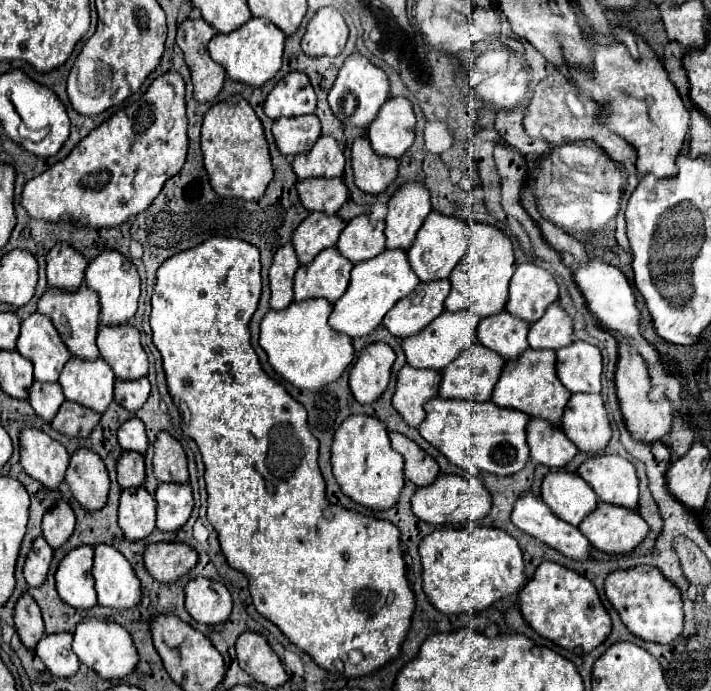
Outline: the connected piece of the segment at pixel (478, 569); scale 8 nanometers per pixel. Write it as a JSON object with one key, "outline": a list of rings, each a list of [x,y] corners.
{"outline":[[[463,526],[463,528],[439,528],[431,532],[431,536],[423,538],[419,544],[421,566],[423,566],[423,592],[429,602],[443,614],[467,613],[473,615],[481,612],[497,602],[499,598],[507,598],[521,590],[525,582],[523,574],[523,554],[517,546],[517,540],[507,532],[487,526]]]}

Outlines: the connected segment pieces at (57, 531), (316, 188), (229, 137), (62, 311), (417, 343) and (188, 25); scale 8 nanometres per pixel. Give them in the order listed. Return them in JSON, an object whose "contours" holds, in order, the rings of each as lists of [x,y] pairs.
{"contours":[[[[59,500],[49,512],[43,514],[43,536],[51,544],[51,548],[59,548],[67,542],[75,528],[75,514],[65,500]]],[[[311,178],[311,180],[299,180],[297,182],[297,194],[301,204],[309,210],[309,212],[327,212],[327,214],[335,214],[347,200],[349,192],[347,186],[343,184],[341,178],[335,180],[319,180],[319,178]]],[[[239,94],[217,102],[207,110],[201,128],[201,150],[211,186],[219,196],[223,196],[225,190],[235,198],[255,200],[265,194],[267,184],[273,180],[271,156],[261,120],[257,118],[251,104]]],[[[85,284],[75,292],[47,288],[45,294],[37,302],[37,312],[45,314],[53,320],[55,328],[59,330],[63,342],[67,344],[67,348],[71,350],[73,356],[79,356],[85,360],[95,360],[99,356],[99,350],[95,344],[95,336],[97,336],[97,328],[99,328],[99,298],[95,296],[95,292],[85,288]]],[[[443,312],[431,324],[427,324],[419,334],[403,338],[401,348],[407,356],[407,364],[413,368],[435,368],[443,370],[449,362],[453,362],[469,344],[477,342],[475,330],[479,326],[479,318],[475,312]]],[[[187,18],[177,30],[177,44],[183,50],[185,62],[191,70],[191,82],[195,88],[193,94],[199,102],[215,100],[225,80],[221,64],[215,64],[207,52],[207,44],[213,36],[215,30],[203,18]]]]}

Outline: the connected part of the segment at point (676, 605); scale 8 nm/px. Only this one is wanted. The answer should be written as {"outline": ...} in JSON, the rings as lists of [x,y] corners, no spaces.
{"outline":[[[635,566],[611,572],[605,578],[605,594],[619,612],[623,624],[647,642],[671,644],[683,630],[681,592],[655,566]]]}

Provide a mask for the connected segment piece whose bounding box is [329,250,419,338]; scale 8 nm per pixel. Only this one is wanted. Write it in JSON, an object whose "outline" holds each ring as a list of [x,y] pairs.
{"outline":[[[383,250],[379,256],[353,266],[349,288],[333,304],[329,324],[337,332],[343,332],[351,338],[367,336],[381,324],[383,316],[395,306],[395,302],[411,294],[417,284],[419,284],[419,278],[409,266],[407,250]]]}

